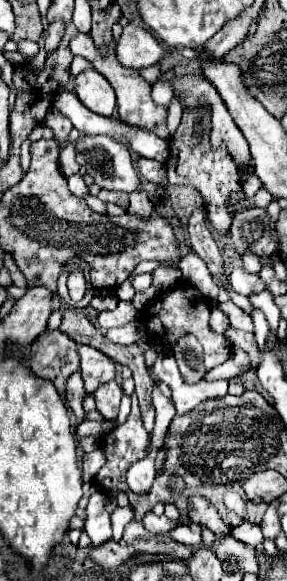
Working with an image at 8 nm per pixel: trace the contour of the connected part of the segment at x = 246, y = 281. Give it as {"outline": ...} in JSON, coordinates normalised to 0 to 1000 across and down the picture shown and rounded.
{"outline":[[[812,463],[805,473],[798,473],[798,484],[805,484],[805,494],[826,504],[854,508],[854,511],[875,511],[875,508],[889,508],[889,504],[923,497],[923,491],[902,480],[902,473],[875,473],[854,463]]]}

